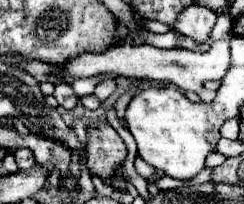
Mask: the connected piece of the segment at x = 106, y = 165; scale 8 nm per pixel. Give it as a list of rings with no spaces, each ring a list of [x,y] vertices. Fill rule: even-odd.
[[[98,122],[88,128],[86,166],[92,174],[98,174],[102,176],[102,180],[108,180],[124,158],[126,144],[110,124]]]

